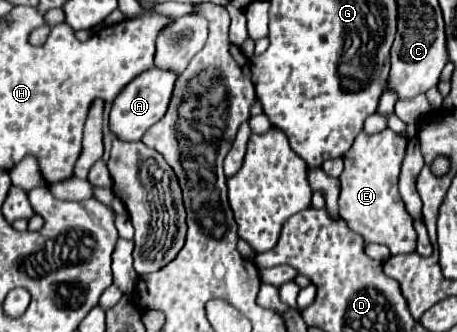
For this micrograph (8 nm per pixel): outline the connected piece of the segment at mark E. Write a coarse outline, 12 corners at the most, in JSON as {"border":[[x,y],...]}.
{"border":[[360,133],[344,153],[340,217],[392,255],[416,251],[398,193],[406,139]]}

